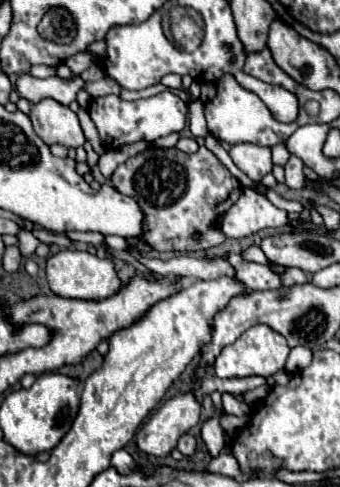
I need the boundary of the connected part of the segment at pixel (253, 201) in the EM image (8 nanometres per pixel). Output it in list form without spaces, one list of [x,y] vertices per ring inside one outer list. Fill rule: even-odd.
[[[243,189],[239,201],[221,217],[221,229],[227,237],[249,237],[263,229],[285,227],[287,211],[277,209],[267,197],[253,189]]]

